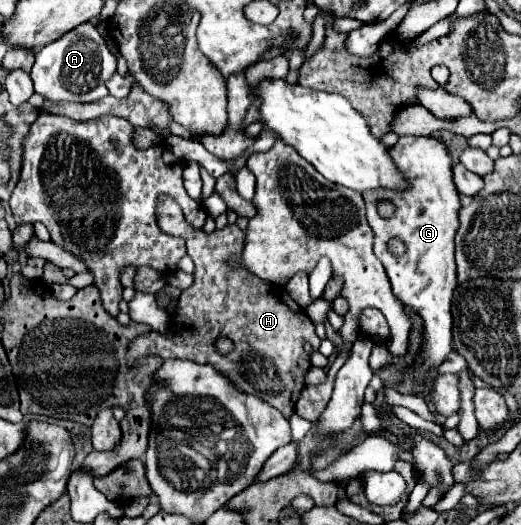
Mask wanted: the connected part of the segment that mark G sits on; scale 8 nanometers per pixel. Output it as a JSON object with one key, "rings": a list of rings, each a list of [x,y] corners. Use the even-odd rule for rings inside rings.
{"rings":[[[401,136],[397,144],[389,148],[389,156],[399,168],[399,172],[403,172],[409,186],[405,190],[377,188],[363,192],[367,220],[375,232],[373,252],[383,262],[391,282],[391,290],[397,296],[397,300],[401,300],[403,306],[417,312],[423,320],[423,340],[419,354],[415,362],[403,372],[401,382],[395,384],[395,390],[401,394],[421,396],[425,394],[425,390],[431,394],[429,388],[433,384],[433,378],[437,376],[437,368],[445,362],[447,354],[453,352],[451,300],[453,290],[457,286],[453,238],[459,228],[459,192],[453,184],[451,168],[459,163],[459,157],[467,147],[468,138],[464,136]],[[379,198],[395,202],[397,212],[393,218],[381,218],[377,214],[375,200]],[[391,236],[399,236],[407,244],[407,252],[401,258],[395,258],[393,254],[389,254],[387,248],[383,248],[383,244],[387,244]]]}

